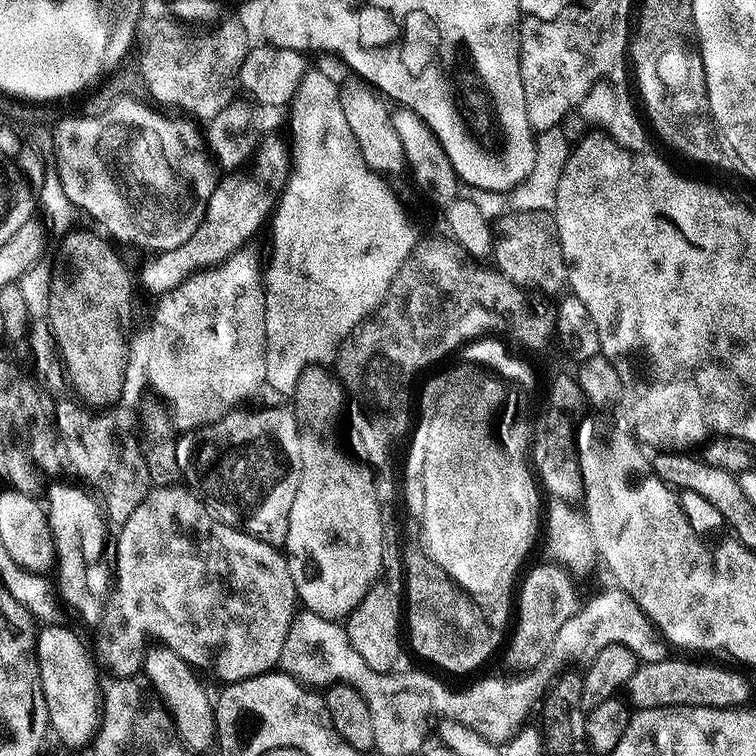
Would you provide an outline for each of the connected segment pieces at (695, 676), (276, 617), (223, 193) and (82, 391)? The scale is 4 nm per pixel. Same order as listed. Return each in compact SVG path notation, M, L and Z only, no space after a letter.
M665 658L649 664L637 663L635 674L628 677L626 696L633 705L636 703L637 709L677 708L682 705L691 708L731 708L747 705L751 701L748 699L752 696L752 688L736 672L727 672L710 664L696 665L688 660Z
M187 486L153 487L144 501L134 510L134 514L119 525L116 536L116 568L114 564L114 592L120 595L118 614L126 622L126 634L131 638L126 647L114 653L114 662L107 669L109 673L119 674L121 677L135 677L141 671L146 655L143 648L144 639L153 636L154 639L164 639L163 647L171 652L177 652L183 660L193 666L209 664L214 675L224 684L237 684L251 676L257 676L269 671L279 661L282 654L282 642L285 641L290 622L298 611L298 601L294 590L294 578L290 578L290 570L285 553L275 544L267 544L256 536L246 534L237 528L226 526L218 522L208 512L204 501Z
M265 135L259 141L258 147L254 153L254 162L249 162L239 169L235 174L228 176L219 181L216 189L212 191L208 199L208 205L204 211L204 220L198 226L198 230L194 230L194 234L190 238L186 238L186 242L182 242L182 246L178 246L169 252L160 252L153 255L148 261L144 269L140 272L140 280L138 276L138 284L145 288L148 292L153 292L153 297L159 298L164 293L174 290L184 279L190 278L196 272L200 272L206 268L215 268L216 265L230 258L232 254L240 248L245 247L249 243L251 236L259 230L260 226L271 217L275 203L278 199L280 189L284 186L287 174L290 170L290 152L284 144L276 136Z
M72 230L61 240L64 241L56 256L56 273L48 284L46 320L51 327L62 368L68 371L72 388L77 392L75 395L89 409L107 410L120 400L120 391L124 388L124 367L128 364L128 352L124 349L124 307L132 296L134 280L128 277L127 270L112 252L113 245L99 240L94 233Z

